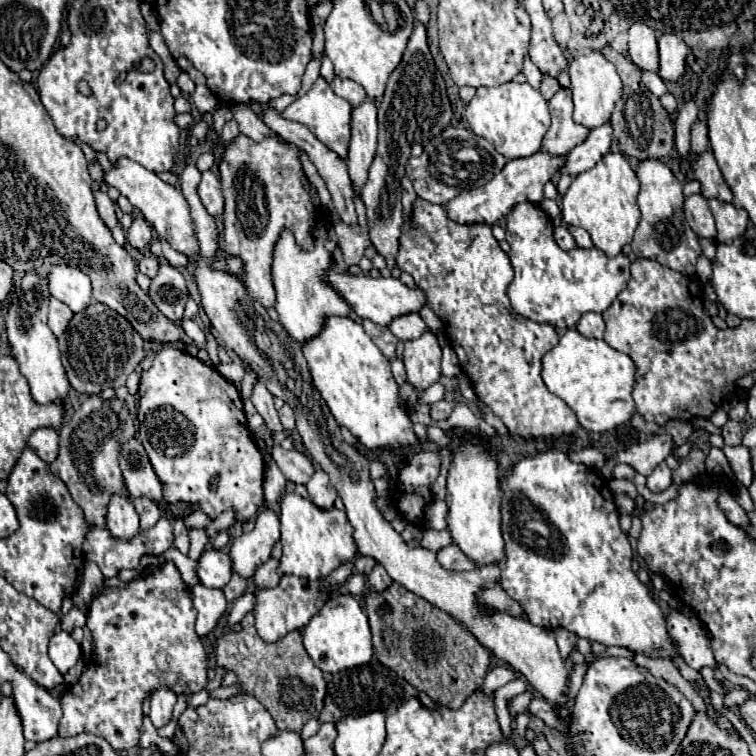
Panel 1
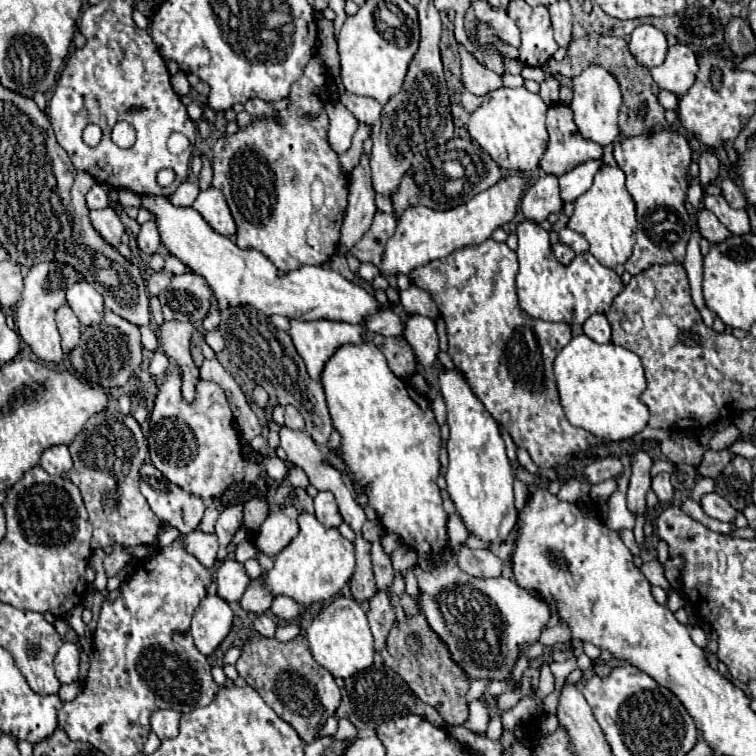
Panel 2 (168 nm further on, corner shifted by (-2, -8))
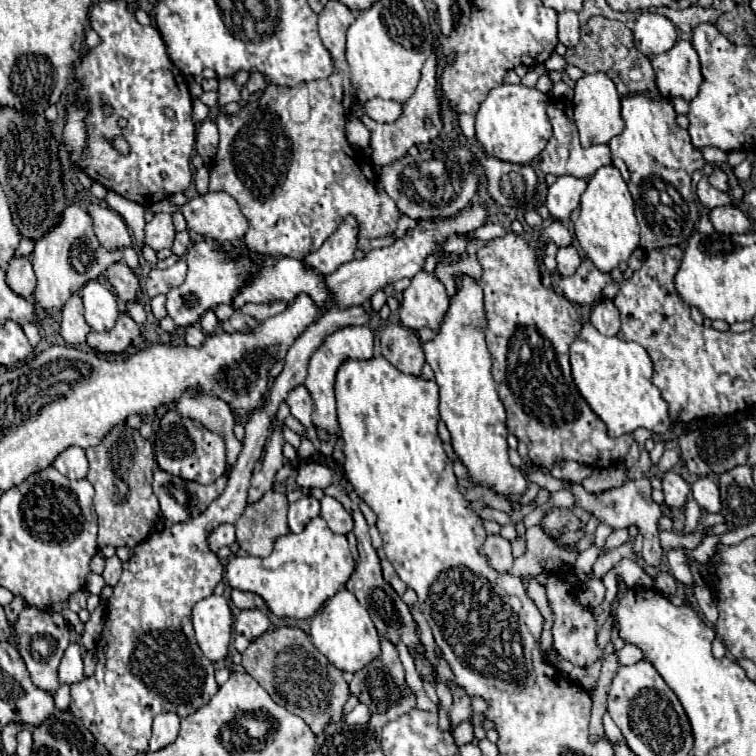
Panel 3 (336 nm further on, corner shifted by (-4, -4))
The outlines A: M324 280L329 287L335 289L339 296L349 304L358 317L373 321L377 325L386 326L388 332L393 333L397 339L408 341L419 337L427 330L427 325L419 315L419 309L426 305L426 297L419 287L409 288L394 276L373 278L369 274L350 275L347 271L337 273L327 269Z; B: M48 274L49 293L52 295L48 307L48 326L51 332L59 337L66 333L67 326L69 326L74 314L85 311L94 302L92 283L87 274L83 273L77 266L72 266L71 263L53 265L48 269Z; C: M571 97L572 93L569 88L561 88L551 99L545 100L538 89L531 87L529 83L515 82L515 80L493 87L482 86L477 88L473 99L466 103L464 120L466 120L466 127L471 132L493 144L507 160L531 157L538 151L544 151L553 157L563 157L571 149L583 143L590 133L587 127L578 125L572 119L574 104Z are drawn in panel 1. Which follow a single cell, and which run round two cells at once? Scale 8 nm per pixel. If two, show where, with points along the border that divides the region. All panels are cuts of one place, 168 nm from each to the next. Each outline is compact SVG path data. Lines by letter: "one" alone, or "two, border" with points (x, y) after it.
A: two, border (417, 312), (407, 312), (395, 316), (385, 325)
B: two, border (52, 298), (58, 298), (64, 302), (74, 313)
C: two, border (548, 100), (547, 107), (551, 120), (541, 139), (542, 150)

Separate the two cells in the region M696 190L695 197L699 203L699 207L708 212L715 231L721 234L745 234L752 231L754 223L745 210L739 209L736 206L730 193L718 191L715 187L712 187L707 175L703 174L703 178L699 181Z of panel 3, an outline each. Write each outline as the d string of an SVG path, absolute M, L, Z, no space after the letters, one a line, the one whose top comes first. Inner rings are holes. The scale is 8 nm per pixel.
M703 174L703 178L699 181L696 190L695 197L699 207L705 211L734 203L730 193L718 191L710 185L707 175Z
M735 202L731 205L714 207L707 211L715 231L721 234L745 234L753 229L753 221L745 210L739 209Z

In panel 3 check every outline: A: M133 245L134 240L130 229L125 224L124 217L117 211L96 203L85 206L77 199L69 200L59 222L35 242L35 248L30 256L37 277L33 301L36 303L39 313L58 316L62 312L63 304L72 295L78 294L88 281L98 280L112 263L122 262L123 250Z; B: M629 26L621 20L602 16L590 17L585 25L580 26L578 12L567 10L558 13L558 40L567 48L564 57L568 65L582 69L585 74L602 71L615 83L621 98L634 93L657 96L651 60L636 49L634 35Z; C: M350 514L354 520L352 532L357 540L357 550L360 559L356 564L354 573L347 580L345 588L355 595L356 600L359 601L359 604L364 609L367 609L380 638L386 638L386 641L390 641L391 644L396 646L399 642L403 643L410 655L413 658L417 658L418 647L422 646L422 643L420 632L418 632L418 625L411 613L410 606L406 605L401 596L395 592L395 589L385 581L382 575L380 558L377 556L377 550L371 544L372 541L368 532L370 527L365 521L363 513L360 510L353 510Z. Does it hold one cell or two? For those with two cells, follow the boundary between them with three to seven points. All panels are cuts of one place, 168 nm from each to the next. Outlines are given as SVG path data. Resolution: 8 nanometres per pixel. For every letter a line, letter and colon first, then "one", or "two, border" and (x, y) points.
A: two, border (86, 206), (85, 210), (91, 218), (94, 235), (98, 242), (108, 250), (122, 250)
B: two, border (580, 26), (578, 42), (567, 49)
C: one

